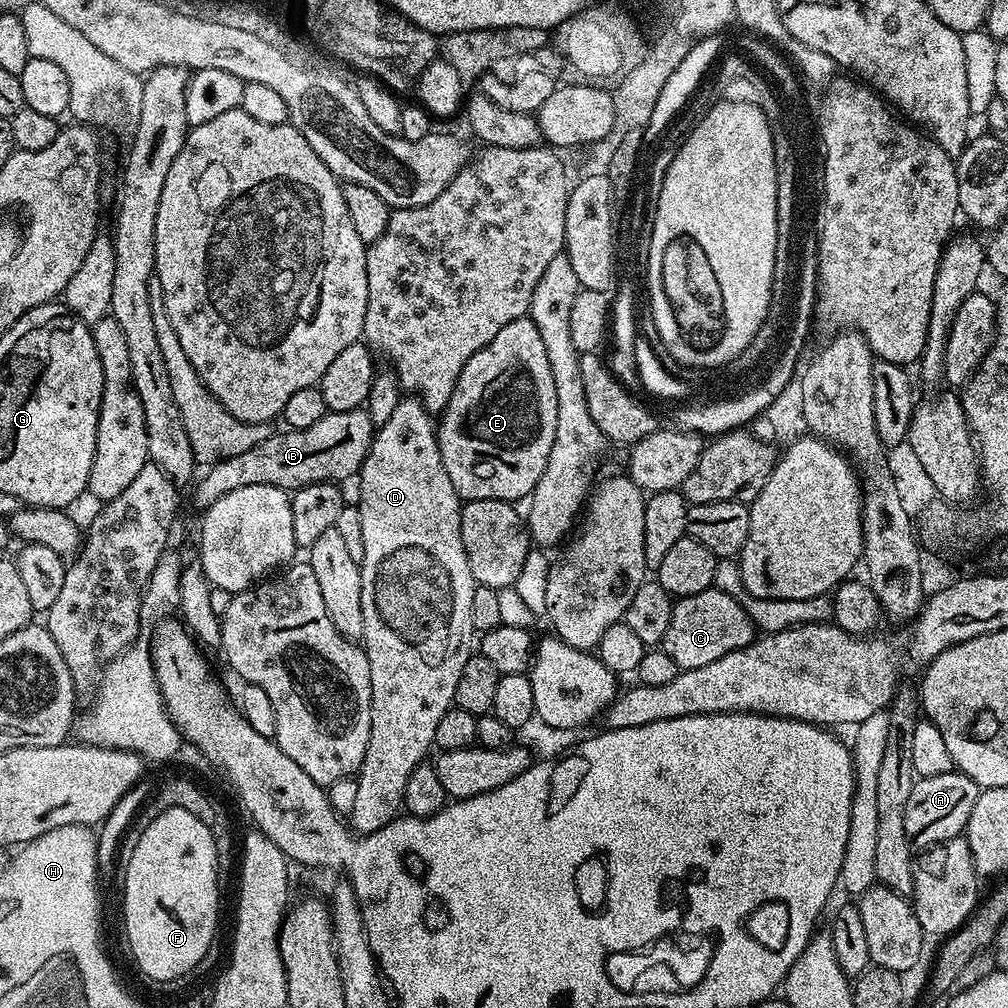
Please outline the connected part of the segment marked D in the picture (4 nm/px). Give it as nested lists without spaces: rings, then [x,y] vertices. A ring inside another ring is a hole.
[[[402,398],[395,408],[394,414],[386,423],[375,429],[372,445],[368,457],[358,473],[360,480],[360,500],[358,507],[362,514],[362,550],[364,557],[360,563],[362,574],[362,626],[364,634],[362,647],[370,662],[370,686],[372,687],[372,701],[370,702],[370,742],[366,746],[366,758],[362,762],[358,775],[358,795],[354,797],[354,806],[350,813],[353,833],[368,836],[372,832],[382,830],[391,820],[401,815],[406,794],[406,782],[410,782],[410,774],[418,765],[425,763],[428,747],[435,745],[434,730],[438,730],[438,722],[446,710],[453,707],[458,678],[462,678],[462,666],[466,666],[469,656],[474,652],[474,629],[470,622],[470,605],[474,603],[474,590],[477,582],[470,574],[470,562],[466,558],[466,550],[462,546],[460,533],[460,510],[462,501],[456,495],[454,486],[450,482],[450,474],[442,466],[440,451],[436,445],[436,429],[433,417],[424,409],[424,404],[418,398]]]

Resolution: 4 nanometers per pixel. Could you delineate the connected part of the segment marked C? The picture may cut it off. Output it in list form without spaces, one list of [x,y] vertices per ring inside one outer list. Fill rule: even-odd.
[[[715,586],[706,589],[702,594],[679,597],[672,605],[670,614],[670,626],[664,635],[662,651],[670,654],[674,662],[681,670],[707,666],[709,662],[718,662],[722,654],[730,654],[739,648],[745,648],[753,640],[757,639],[758,629],[746,614],[746,610],[730,594],[722,593]]]

